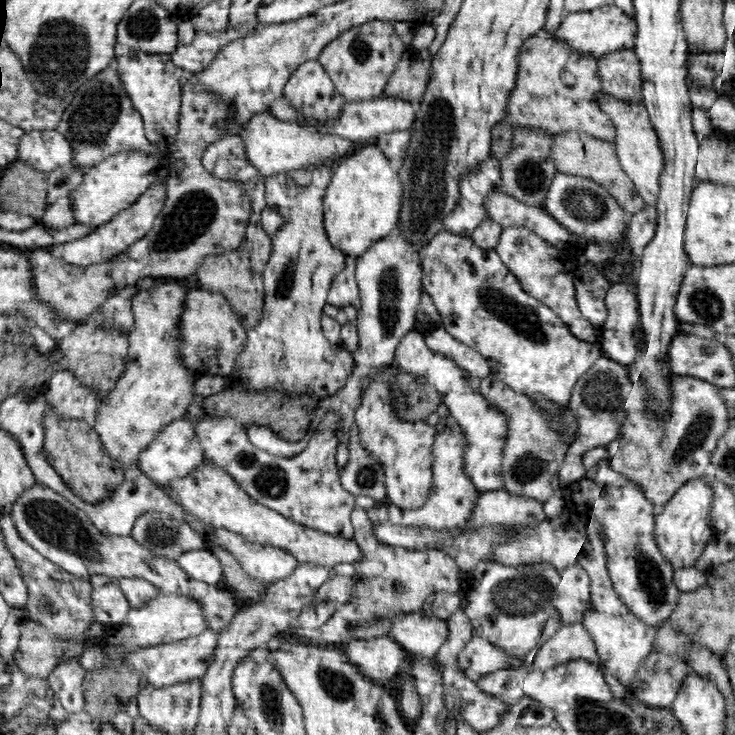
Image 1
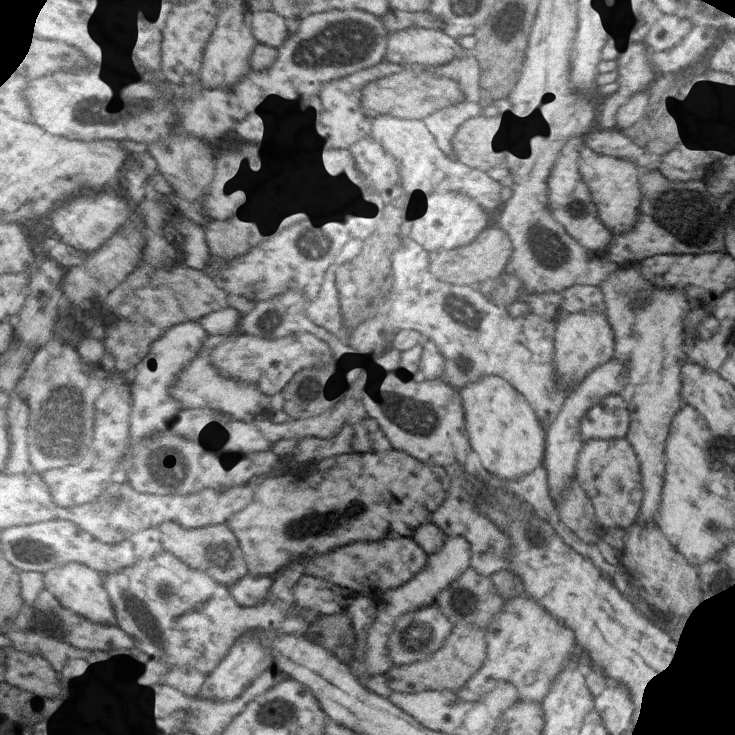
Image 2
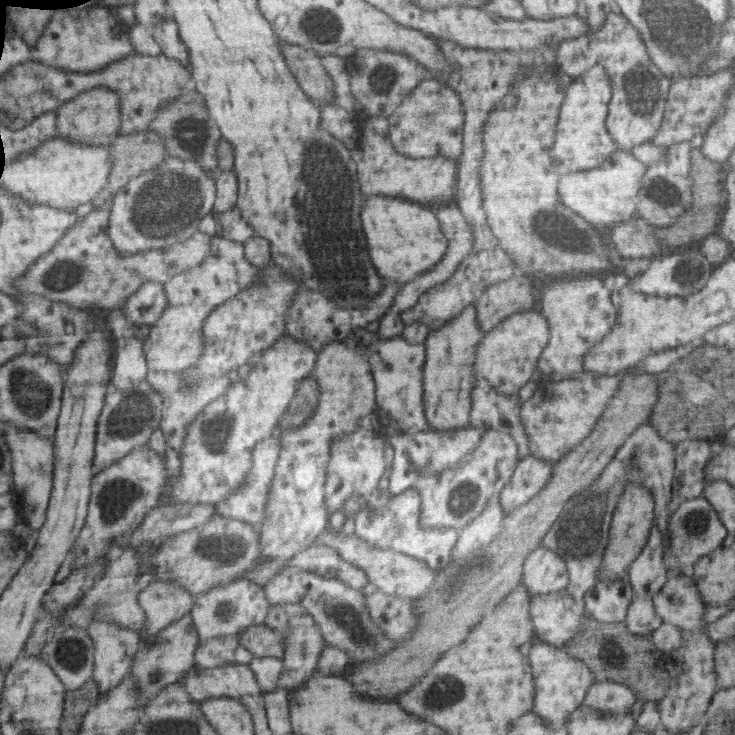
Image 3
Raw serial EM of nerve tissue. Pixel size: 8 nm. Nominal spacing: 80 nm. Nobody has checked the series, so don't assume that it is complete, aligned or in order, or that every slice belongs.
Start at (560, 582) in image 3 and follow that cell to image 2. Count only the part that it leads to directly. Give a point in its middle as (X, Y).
(258, 127)

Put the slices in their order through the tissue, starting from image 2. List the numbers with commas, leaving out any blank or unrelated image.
2, 1, 3

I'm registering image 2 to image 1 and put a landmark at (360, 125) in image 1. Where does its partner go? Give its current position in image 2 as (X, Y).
(559, 449)

